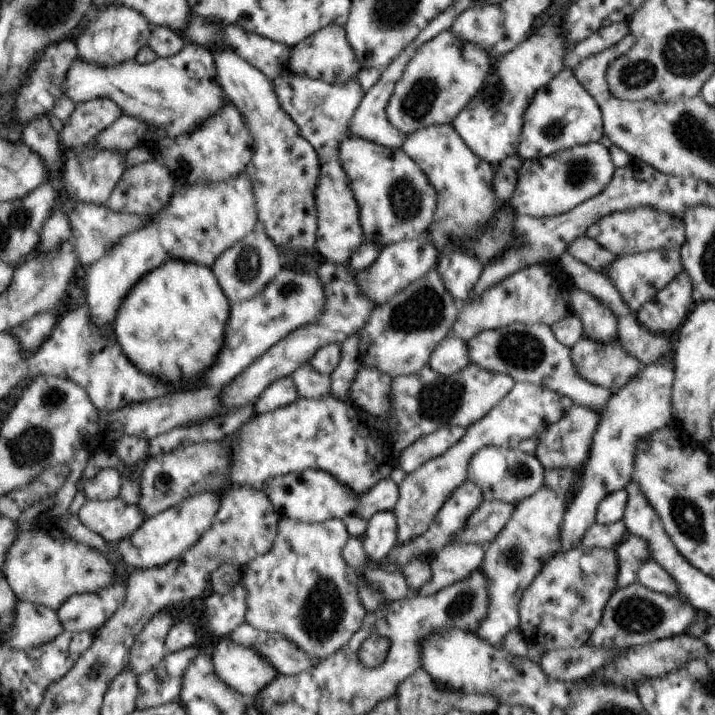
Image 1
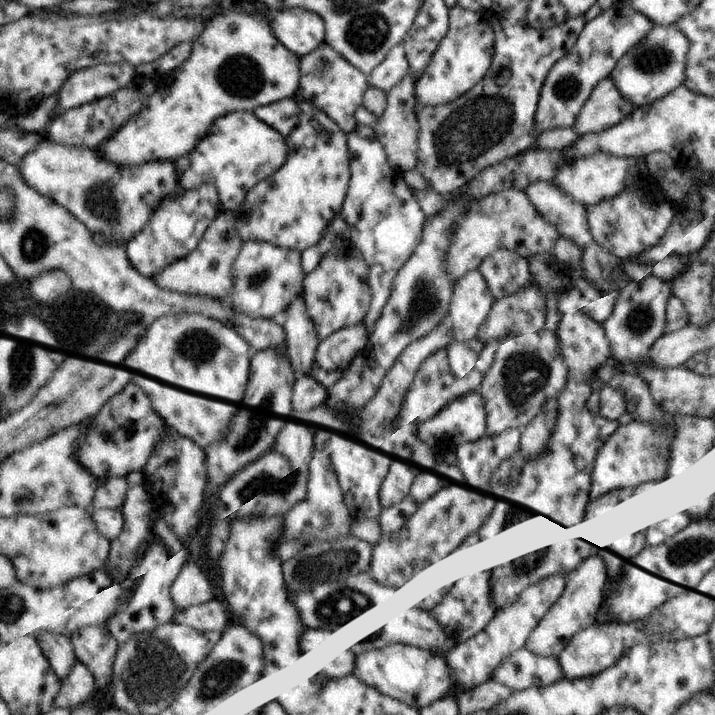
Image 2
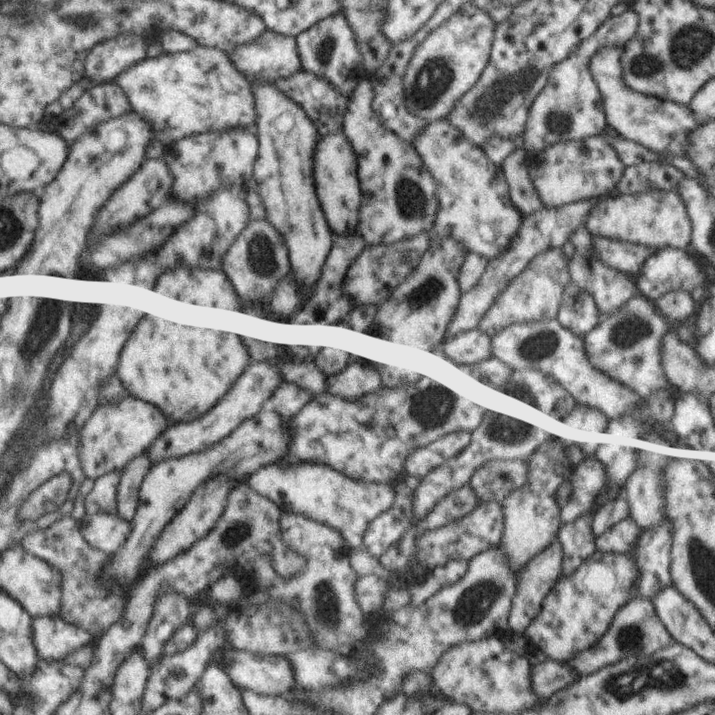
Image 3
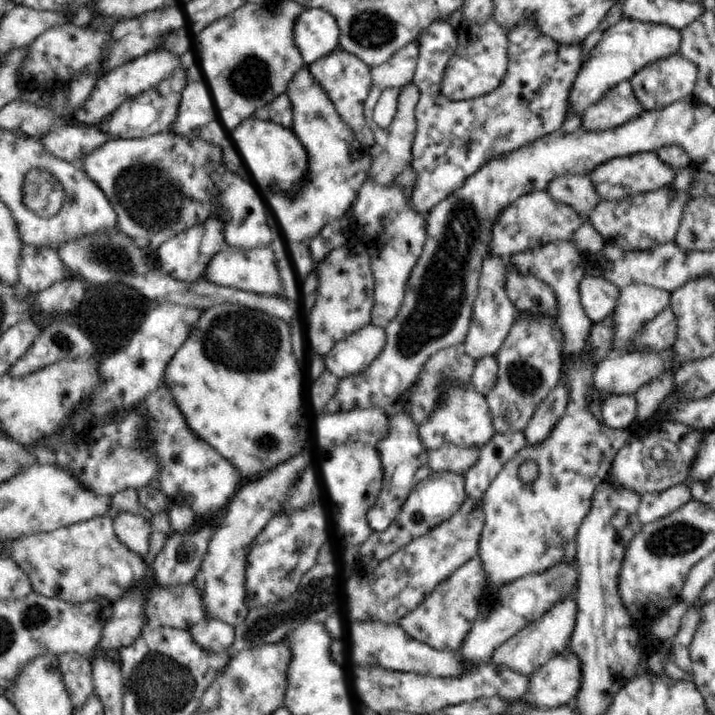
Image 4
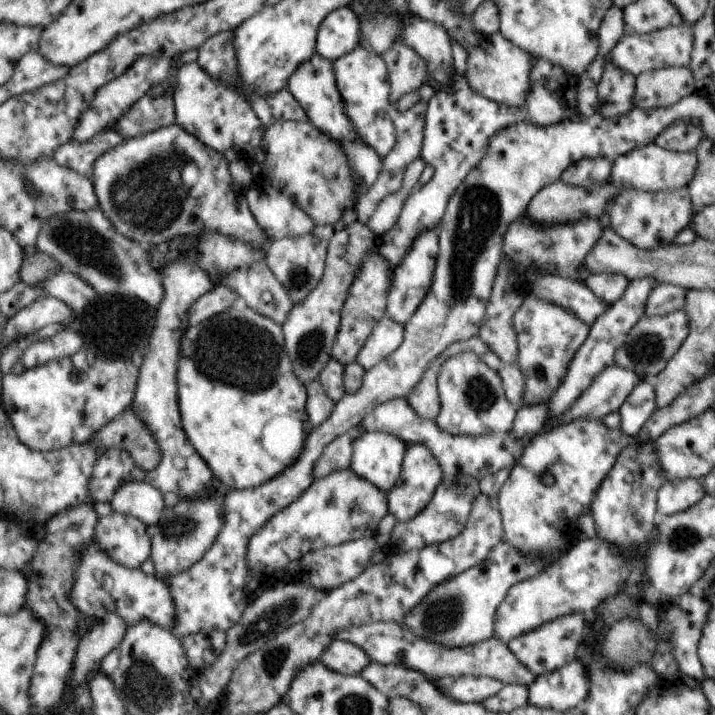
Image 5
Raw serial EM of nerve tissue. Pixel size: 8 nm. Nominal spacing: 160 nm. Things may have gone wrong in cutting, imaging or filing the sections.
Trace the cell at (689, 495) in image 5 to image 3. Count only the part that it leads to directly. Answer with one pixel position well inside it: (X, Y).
(620, 540)

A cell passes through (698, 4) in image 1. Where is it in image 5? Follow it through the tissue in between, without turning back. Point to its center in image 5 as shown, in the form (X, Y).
(662, 88)

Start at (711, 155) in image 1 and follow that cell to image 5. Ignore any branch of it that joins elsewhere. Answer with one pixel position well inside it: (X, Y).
(616, 91)

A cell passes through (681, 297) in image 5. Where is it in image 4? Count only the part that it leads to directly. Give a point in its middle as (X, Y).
(637, 305)

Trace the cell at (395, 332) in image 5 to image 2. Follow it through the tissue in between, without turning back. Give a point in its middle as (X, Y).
(340, 351)

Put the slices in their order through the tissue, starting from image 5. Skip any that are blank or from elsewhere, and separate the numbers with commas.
5, 4, 2, 3, 1

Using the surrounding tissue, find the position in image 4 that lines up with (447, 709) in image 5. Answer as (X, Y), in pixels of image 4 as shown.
(427, 714)

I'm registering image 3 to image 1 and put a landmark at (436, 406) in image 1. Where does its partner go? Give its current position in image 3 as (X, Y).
(434, 416)

